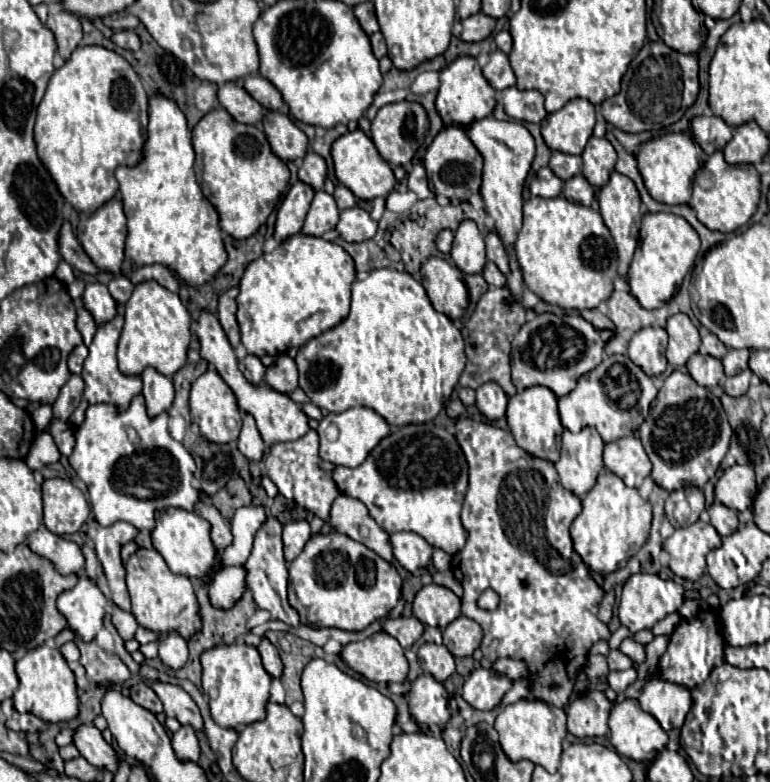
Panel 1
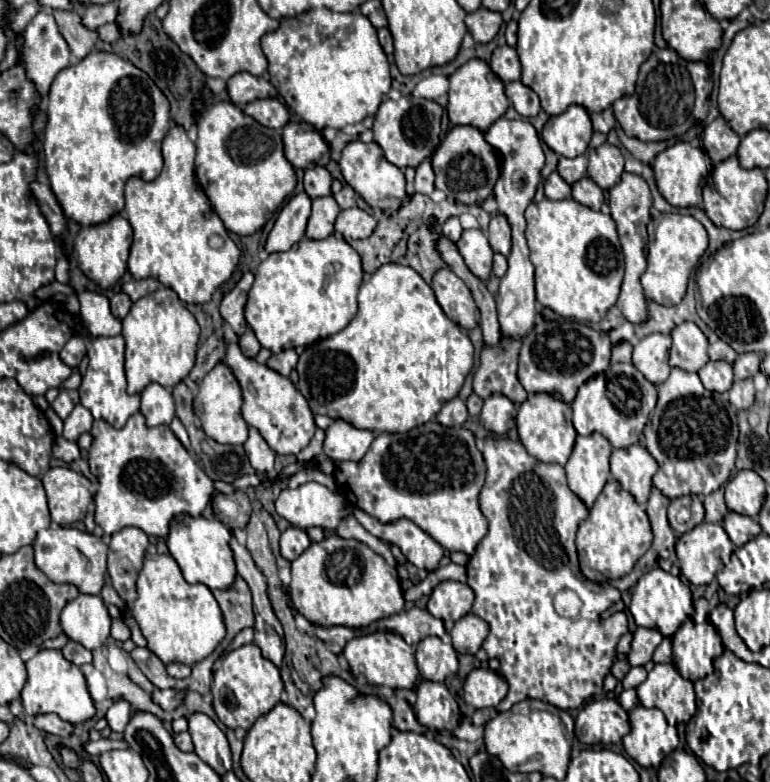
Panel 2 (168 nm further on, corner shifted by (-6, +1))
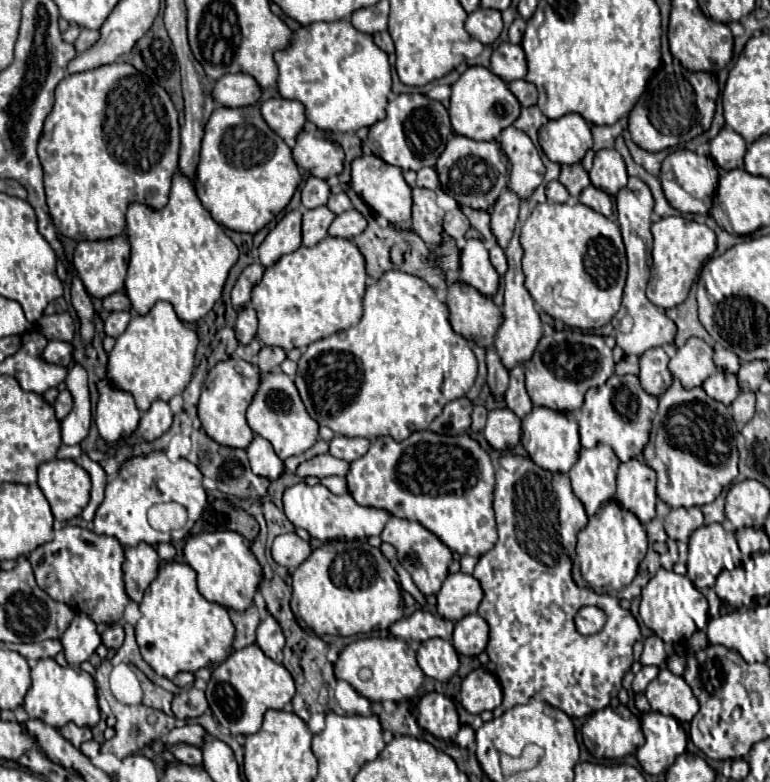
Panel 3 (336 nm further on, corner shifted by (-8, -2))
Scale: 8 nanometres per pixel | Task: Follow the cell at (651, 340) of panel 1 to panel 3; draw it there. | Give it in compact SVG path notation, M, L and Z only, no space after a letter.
M661 347L645 351L643 357L639 359L639 365L641 365L639 381L649 395L659 397L673 383L673 375L669 373L667 363L669 363L669 357Z

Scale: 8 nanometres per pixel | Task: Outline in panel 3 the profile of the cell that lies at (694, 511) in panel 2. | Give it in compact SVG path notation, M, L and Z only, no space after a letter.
M699 507L671 509L665 519L665 531L670 539L687 543L689 535L703 525L703 513Z

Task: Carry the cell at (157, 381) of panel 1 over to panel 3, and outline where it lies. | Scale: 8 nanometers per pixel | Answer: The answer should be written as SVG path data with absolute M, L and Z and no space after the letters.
M155 401L151 405L149 411L145 411L141 415L141 421L139 421L139 437L147 443L153 443L155 439L159 439L165 431L169 431L171 427L171 421L173 421L173 415L171 415L171 409L165 401Z

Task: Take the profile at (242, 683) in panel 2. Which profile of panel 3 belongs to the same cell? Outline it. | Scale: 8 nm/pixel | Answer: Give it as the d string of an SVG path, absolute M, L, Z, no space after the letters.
M249 645L233 651L211 671L205 695L221 727L229 729L231 735L251 735L259 731L267 709L283 709L293 699L295 683L281 663L265 657L257 645Z

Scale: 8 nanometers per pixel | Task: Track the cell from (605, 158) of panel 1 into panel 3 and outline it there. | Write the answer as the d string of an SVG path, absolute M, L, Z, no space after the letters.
M601 149L595 153L593 169L589 171L589 179L597 189L603 189L607 195L615 195L625 187L627 169L623 157L615 149Z

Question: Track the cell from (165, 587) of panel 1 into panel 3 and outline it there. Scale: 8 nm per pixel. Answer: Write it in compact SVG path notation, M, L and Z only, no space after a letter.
M167 563L165 567L161 567L157 579L145 591L139 611L141 611L141 619L135 625L137 643L143 659L155 669L157 675L173 679L181 671L195 673L201 667L213 667L229 657L229 651L233 647L233 637L235 637L229 613L225 607L217 603L209 603L205 601L205 597L201 597L197 589L197 573L193 573L193 569L187 563Z

